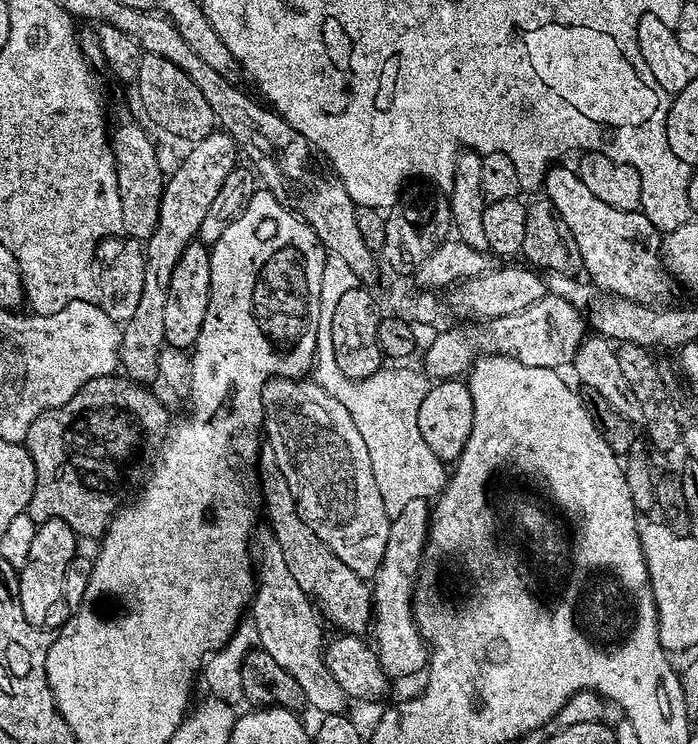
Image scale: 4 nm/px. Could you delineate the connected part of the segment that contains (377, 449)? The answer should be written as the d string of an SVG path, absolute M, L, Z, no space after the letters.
M381 366L374 374L370 374L361 380L337 379L336 385L331 385L333 396L346 406L350 418L354 418L354 426L358 426L358 432L362 434L362 442L370 454L370 466L374 470L374 482L380 491L380 497L384 500L385 509L389 513L397 514L408 502L423 496L432 498L441 491L446 480L446 472L442 465L441 457L432 451L432 447L424 440L420 433L418 422L418 406L422 406L422 398L426 398L430 387L430 380L423 371L415 372L408 366Z

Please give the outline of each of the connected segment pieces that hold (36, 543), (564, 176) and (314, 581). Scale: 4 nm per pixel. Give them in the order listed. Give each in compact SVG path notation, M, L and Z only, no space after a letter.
M48 520L35 529L32 540L27 541L28 556L18 569L20 581L14 584L14 595L20 601L22 614L26 614L26 622L37 626L44 626L48 615L56 608L60 595L64 592L64 579L68 576L68 567L76 556L78 537L66 522Z
M556 167L545 171L542 192L554 210L558 210L562 222L570 226L570 234L574 234L587 279L605 292L613 292L635 304L652 306L664 302L656 300L664 300L671 294L674 281L658 255L662 248L662 234L654 222L650 222L644 212L618 210L594 198L586 182L582 182L571 167Z
M265 462L264 465L260 468L260 480L259 483L262 485L262 504L265 504L266 507L268 507L268 524L270 527L272 527L272 532L274 535L276 535L276 544L278 547L280 547L280 556L282 559L282 566L286 570L290 570L290 574L294 574L294 582L298 582L298 586L302 586L302 590L310 597L319 607L322 609L323 615L325 617L328 616L330 619L333 620L334 623L337 624L338 627L340 627L340 630L343 630L345 633L348 634L360 634L363 633L363 628L366 627L366 629L369 627L370 624L370 588L367 583L362 579L361 576L358 574L354 574L354 570L350 570L346 565L342 563L341 560L337 558L336 555L333 554L330 549L325 546L321 542L320 539L312 531L310 530L310 526L306 526L306 522L302 522L300 520L300 515L298 514L298 510L296 509L296 503L294 502L294 494L290 494L290 486L286 486L286 478L282 478L282 474L278 469L276 468L276 465L271 462Z

